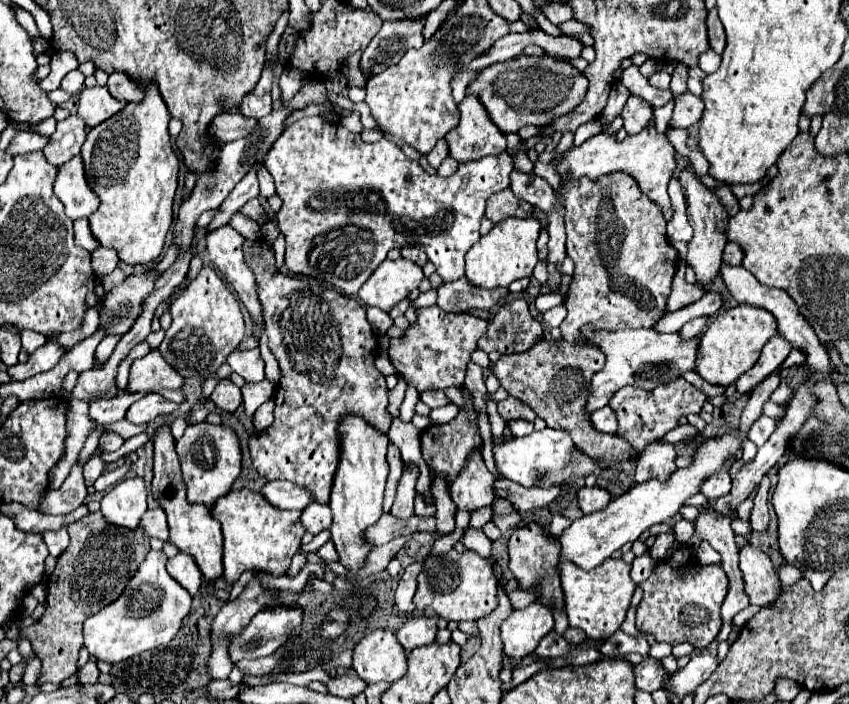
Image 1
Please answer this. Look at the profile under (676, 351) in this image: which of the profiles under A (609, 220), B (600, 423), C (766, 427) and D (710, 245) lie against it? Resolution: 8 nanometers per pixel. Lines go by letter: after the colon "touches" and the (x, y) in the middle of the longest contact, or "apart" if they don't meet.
A: touches (612, 330)
B: touches (598, 408)
C: apart
D: apart

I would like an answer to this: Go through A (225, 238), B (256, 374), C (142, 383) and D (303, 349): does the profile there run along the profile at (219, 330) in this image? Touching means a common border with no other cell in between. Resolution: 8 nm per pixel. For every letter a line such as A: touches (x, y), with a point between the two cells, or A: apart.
A: touches (225, 281)
B: touches (230, 353)
C: touches (168, 364)
D: apart

